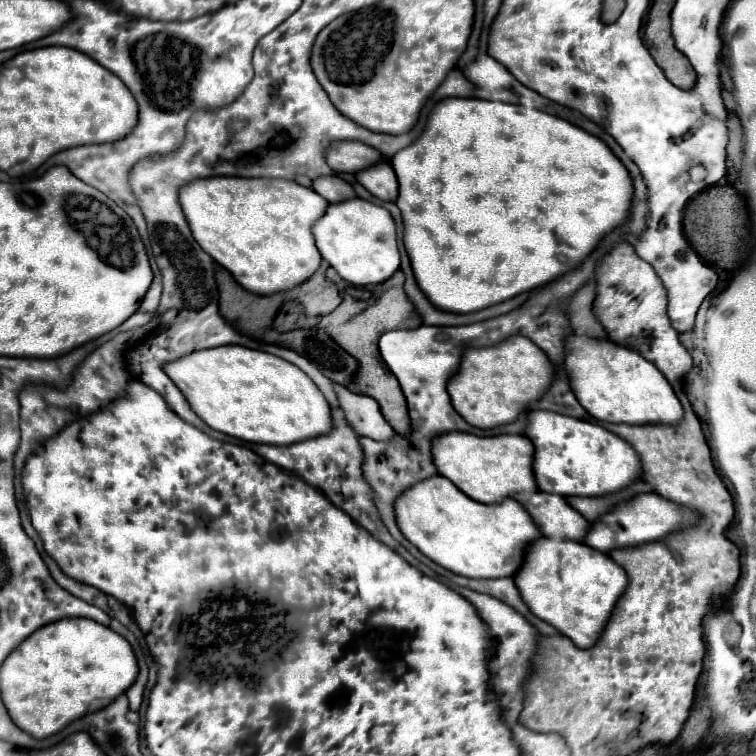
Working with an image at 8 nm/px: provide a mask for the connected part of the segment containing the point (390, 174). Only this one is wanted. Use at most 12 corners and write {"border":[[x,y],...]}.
{"border":[[390,164],[356,174],[376,198],[396,202],[398,180]]}

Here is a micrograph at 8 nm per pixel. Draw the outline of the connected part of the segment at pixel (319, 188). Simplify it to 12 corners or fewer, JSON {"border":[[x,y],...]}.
{"border":[[340,176],[314,180],[314,190],[330,204],[356,198]]}

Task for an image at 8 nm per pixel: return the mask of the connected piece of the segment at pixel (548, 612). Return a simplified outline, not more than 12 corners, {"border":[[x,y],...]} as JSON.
{"border":[[540,538],[514,576],[524,602],[592,648],[628,588],[608,554]]}

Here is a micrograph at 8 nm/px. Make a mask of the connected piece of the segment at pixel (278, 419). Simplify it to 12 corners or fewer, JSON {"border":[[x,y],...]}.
{"border":[[244,346],[164,366],[214,430],[296,444],[332,428],[298,366]]}

